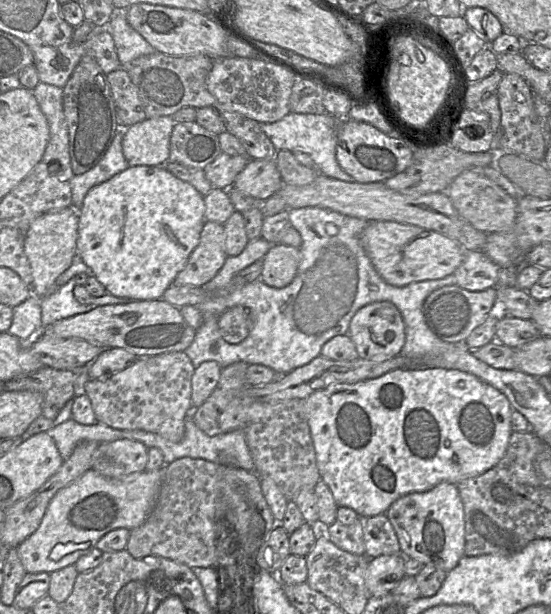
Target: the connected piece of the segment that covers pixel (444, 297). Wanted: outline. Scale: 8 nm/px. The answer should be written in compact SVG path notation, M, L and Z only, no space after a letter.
M455 284L447 285L434 290L423 304L427 325L438 338L448 343L464 343L486 317L497 311L496 287L483 291L469 291Z

